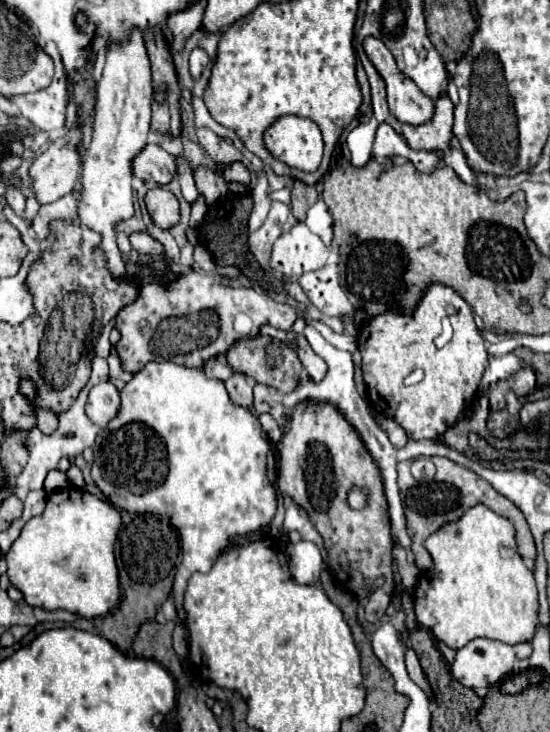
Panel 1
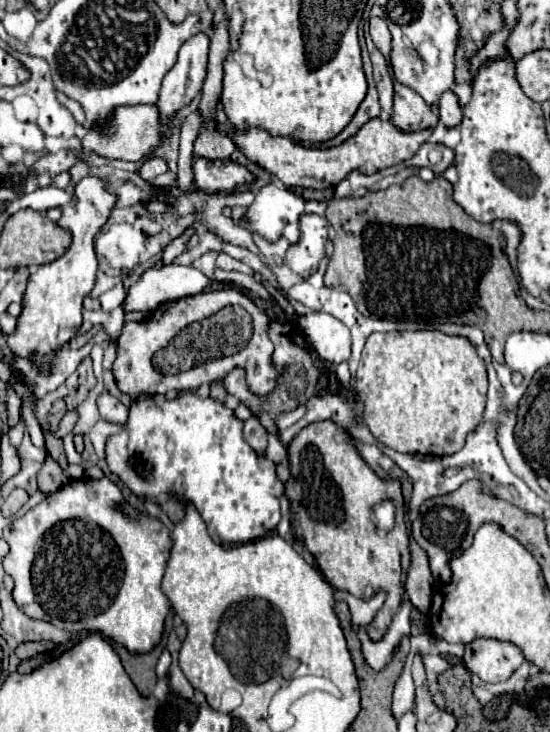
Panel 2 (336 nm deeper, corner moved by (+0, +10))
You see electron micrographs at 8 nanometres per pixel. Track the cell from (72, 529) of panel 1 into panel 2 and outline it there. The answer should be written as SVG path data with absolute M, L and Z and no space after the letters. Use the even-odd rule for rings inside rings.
M108 477L66 483L4 529L4 539L10 545L4 557L4 571L14 579L14 601L28 617L54 623L70 633L96 631L124 645L130 653L150 653L162 639L164 619L170 611L170 601L162 593L160 581L172 549L172 537L170 529L156 517L146 513L128 517L120 509L122 505L126 505L126 499Z

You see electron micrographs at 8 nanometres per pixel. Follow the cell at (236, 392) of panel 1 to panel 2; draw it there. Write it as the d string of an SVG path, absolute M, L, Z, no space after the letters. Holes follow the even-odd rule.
M250 417L248 421L244 421L244 439L248 441L248 445L250 445L256 453L264 455L264 449L266 449L266 445L268 445L268 433L266 433L266 429L262 427L262 423L258 421L258 417Z

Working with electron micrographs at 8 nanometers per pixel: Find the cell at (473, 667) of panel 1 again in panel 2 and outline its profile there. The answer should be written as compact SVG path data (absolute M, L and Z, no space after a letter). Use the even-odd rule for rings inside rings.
M476 639L466 645L464 665L486 683L502 683L524 663L520 649L496 639Z

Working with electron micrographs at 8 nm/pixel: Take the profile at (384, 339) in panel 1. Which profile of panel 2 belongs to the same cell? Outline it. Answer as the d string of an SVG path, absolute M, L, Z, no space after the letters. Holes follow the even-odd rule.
M392 331L372 333L364 345L356 371L356 393L364 405L362 421L376 441L400 453L452 455L464 447L468 433L482 421L486 405L486 365L474 345L464 337L450 337L440 331Z

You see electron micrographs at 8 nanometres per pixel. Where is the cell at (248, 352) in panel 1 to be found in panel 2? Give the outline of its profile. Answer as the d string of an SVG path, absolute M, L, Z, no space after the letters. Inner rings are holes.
M274 321L274 325L270 325L270 339L272 339L272 343L276 347L274 353L280 353L280 371L282 371L278 375L276 389L272 391L272 395L268 395L266 399L254 397L246 387L246 377L244 377L242 369L232 369L224 379L224 387L226 387L226 391L230 395L234 395L240 403L244 403L260 419L260 423L266 427L268 433L276 433L276 437L278 437L276 417L280 413L288 413L288 411L296 409L300 403L304 403L308 397L314 395L314 387L316 387L316 381L318 381L318 369L314 367L314 361L312 361L312 357L308 353L306 337L302 335L302 331L298 333L292 325L284 325L284 323Z

